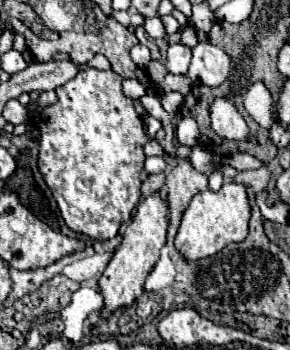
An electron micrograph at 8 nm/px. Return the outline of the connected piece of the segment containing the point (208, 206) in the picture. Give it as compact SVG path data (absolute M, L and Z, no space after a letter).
M226 183L220 191L200 191L194 195L186 211L182 213L180 227L176 233L176 249L182 253L186 261L198 261L222 251L228 243L240 243L248 235L248 219L250 219L250 203L246 197L246 187L238 183Z

